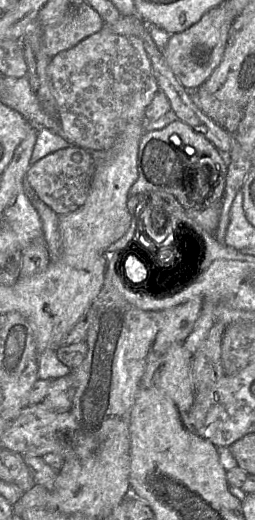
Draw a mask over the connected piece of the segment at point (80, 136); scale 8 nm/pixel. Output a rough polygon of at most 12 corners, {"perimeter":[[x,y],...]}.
{"perimeter":[[101,31],[52,56],[70,144],[106,151],[160,91],[143,40]]}

